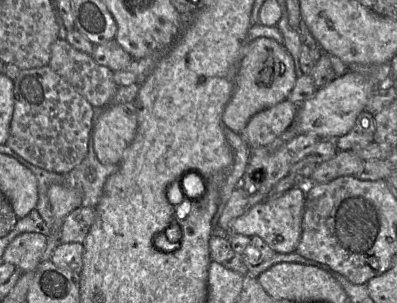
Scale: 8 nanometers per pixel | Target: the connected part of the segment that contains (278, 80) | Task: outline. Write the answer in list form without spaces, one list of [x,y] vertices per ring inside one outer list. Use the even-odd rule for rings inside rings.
[[[267,37],[247,42],[242,51],[234,93],[222,114],[223,123],[240,135],[252,116],[286,100],[296,79],[294,62],[285,46]]]

